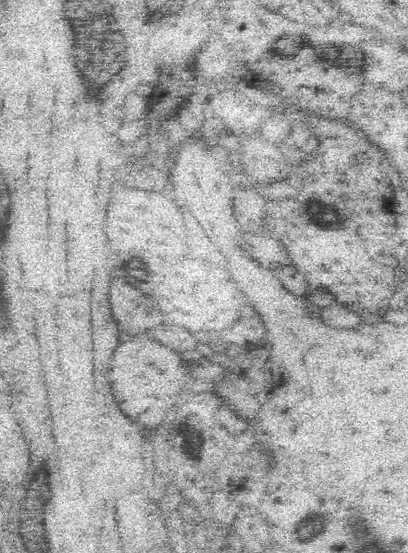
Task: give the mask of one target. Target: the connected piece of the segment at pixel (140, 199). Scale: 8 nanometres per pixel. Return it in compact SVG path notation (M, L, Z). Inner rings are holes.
M119 190L110 199L106 220L107 238L115 251L145 250L169 260L187 256L187 226L175 197L171 193L161 195L144 192L143 190Z

